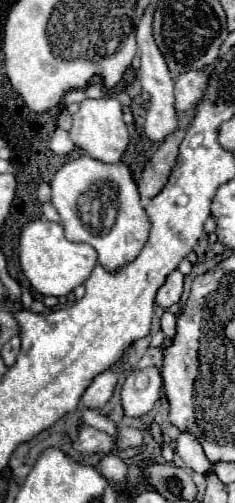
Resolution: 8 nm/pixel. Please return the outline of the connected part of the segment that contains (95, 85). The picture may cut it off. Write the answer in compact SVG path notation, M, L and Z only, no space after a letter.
M95 76L92 82L89 84L87 89L85 90L85 94L87 98L91 99L100 99L104 95L102 80L99 76Z

